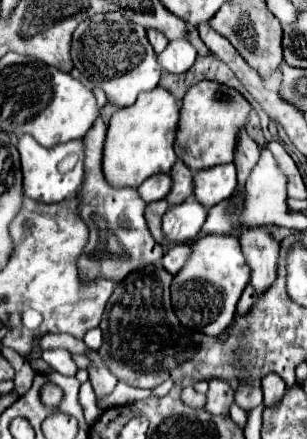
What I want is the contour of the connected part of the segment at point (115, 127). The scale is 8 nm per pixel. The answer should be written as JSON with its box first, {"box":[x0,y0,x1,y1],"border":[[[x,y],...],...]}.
{"box":[102,87,178,189],"border":[[[156,87],[138,95],[134,105],[122,107],[112,115],[102,151],[102,173],[112,187],[136,189],[156,173],[170,173],[170,167],[176,163],[174,131],[178,125],[178,111],[176,99],[162,87]]]}

